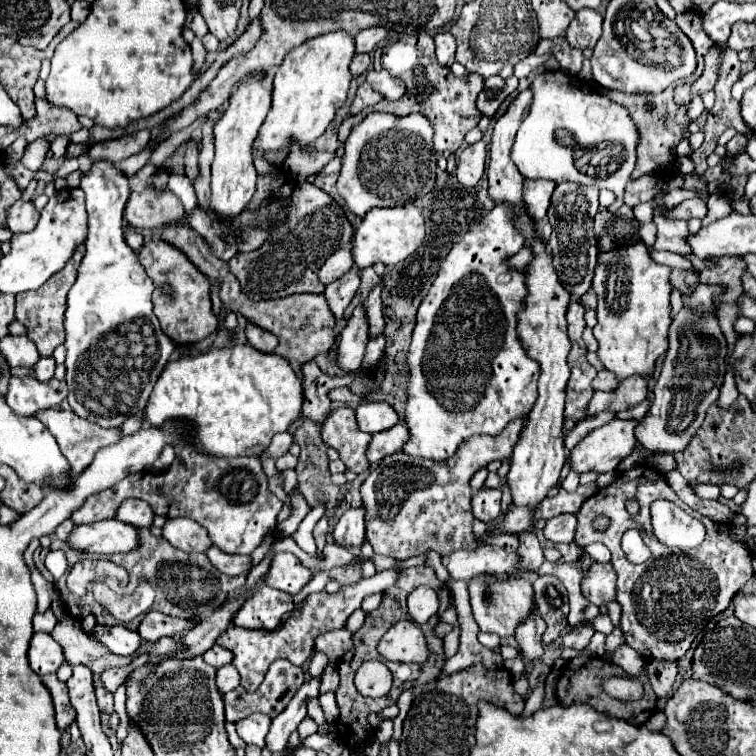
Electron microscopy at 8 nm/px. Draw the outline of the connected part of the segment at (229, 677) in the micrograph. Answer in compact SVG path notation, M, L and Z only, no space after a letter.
M226 664L226 666L218 668L218 672L216 672L218 692L226 694L228 690L234 690L238 684L240 684L240 676L238 676L238 670L232 664Z

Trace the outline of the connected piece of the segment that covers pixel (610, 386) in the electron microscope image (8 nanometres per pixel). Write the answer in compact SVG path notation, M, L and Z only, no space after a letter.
M602 370L602 372L598 372L598 376L594 378L592 386L594 386L594 390L612 392L612 390L616 390L616 386L618 386L618 380L614 380L614 376L610 376L610 372Z

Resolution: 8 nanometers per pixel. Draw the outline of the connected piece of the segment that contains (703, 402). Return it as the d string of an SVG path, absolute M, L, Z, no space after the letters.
M682 308L670 326L670 348L660 366L660 378L654 386L654 402L648 414L634 428L636 440L652 454L676 454L688 448L696 430L702 426L706 410L716 402L726 374L728 342L720 330L714 312L698 314Z

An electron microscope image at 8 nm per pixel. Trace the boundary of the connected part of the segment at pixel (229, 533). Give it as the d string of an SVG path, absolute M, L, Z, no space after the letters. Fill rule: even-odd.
M176 448L176 460L164 472L138 472L126 476L114 488L102 490L86 500L82 508L72 514L74 524L92 524L110 518L114 508L126 498L146 500L154 514L164 518L192 518L208 530L214 546L226 554L252 554L252 550L262 542L266 532L276 526L276 516L282 502L270 494L268 478L258 470L258 460L238 458L238 460L206 460L206 456L194 456L190 448ZM258 488L256 498L244 500L244 494Z

